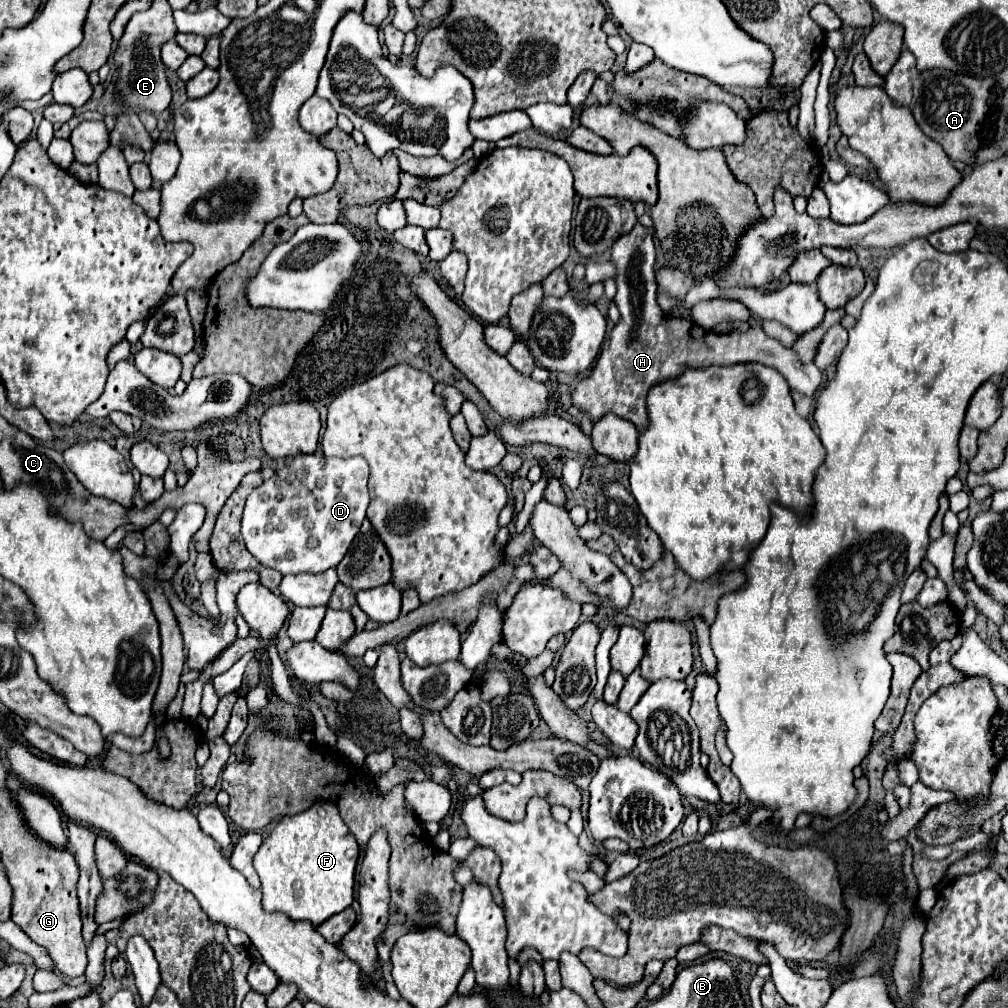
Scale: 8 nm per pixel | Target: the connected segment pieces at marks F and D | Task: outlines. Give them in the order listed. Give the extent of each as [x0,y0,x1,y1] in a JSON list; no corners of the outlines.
[[254,802,360,926],[242,454,370,574]]

